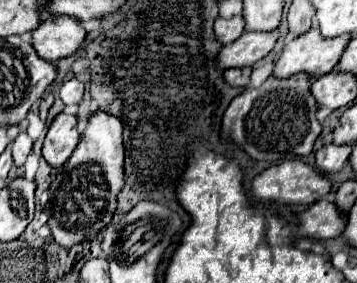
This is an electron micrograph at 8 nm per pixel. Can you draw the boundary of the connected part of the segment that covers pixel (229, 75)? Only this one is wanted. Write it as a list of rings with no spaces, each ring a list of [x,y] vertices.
[[[251,67],[225,69],[225,71],[223,71],[223,79],[225,79],[225,83],[229,83],[231,87],[245,87],[245,85],[249,83],[249,75],[251,75]]]

